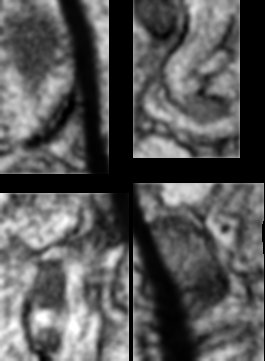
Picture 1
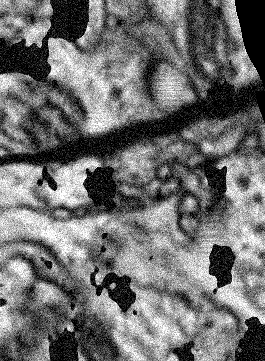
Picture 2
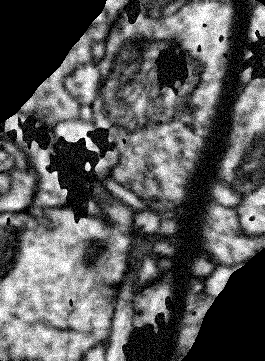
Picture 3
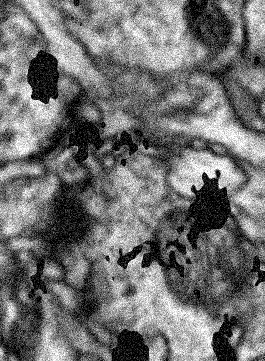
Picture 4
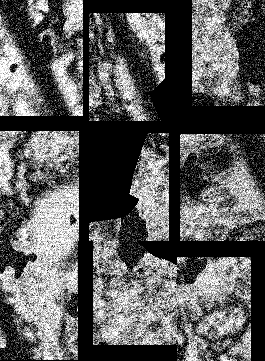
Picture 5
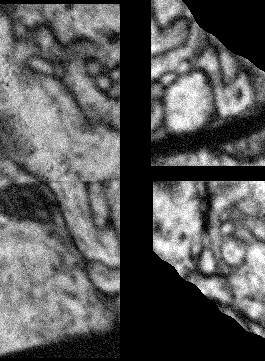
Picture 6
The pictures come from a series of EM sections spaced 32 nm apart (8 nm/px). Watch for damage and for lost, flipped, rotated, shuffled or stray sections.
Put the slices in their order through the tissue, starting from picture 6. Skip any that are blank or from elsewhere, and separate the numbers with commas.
6, 1, 3, 4, 2, 5

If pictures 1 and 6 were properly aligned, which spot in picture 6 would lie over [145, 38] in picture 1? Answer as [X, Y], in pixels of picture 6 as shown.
[40, 231]

